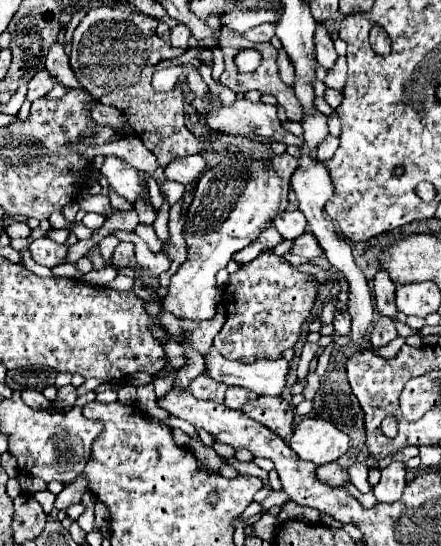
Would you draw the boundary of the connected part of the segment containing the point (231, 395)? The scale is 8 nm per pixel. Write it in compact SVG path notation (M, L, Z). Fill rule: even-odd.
M228 387L225 393L224 403L226 407L242 407L244 403L257 399L258 395L249 389L240 389L240 387Z

